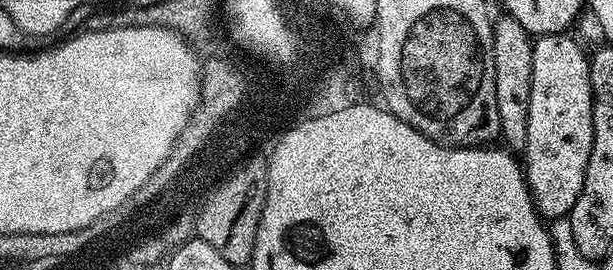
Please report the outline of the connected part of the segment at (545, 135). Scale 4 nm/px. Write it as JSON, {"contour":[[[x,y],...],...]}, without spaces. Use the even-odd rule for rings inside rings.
{"contour":[[[561,33],[558,35],[541,35],[532,44],[533,49],[533,81],[530,85],[530,107],[528,144],[522,152],[522,166],[524,175],[528,178],[528,187],[532,191],[532,197],[536,206],[545,220],[563,219],[571,215],[578,197],[582,193],[582,181],[586,181],[586,165],[590,161],[590,149],[594,137],[594,125],[592,124],[592,86],[590,85],[590,69],[588,68],[589,56],[571,39],[571,34]]]}

